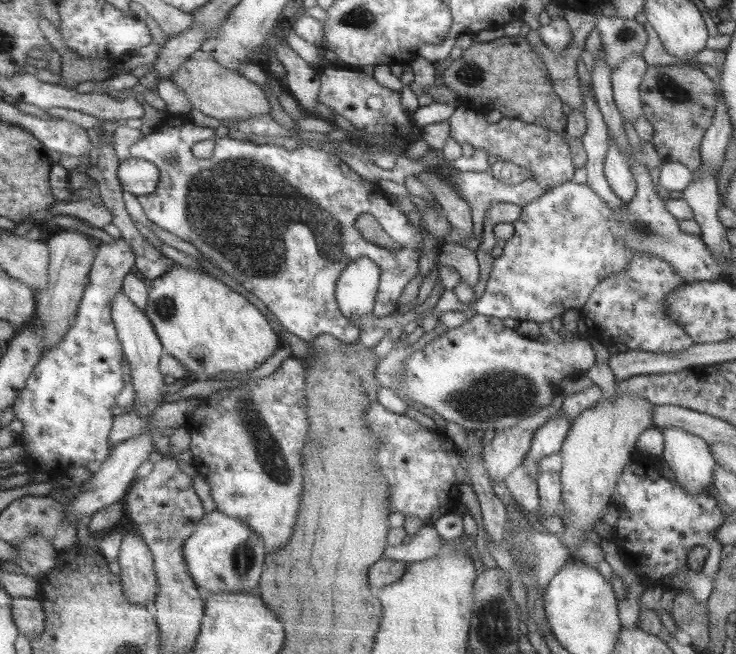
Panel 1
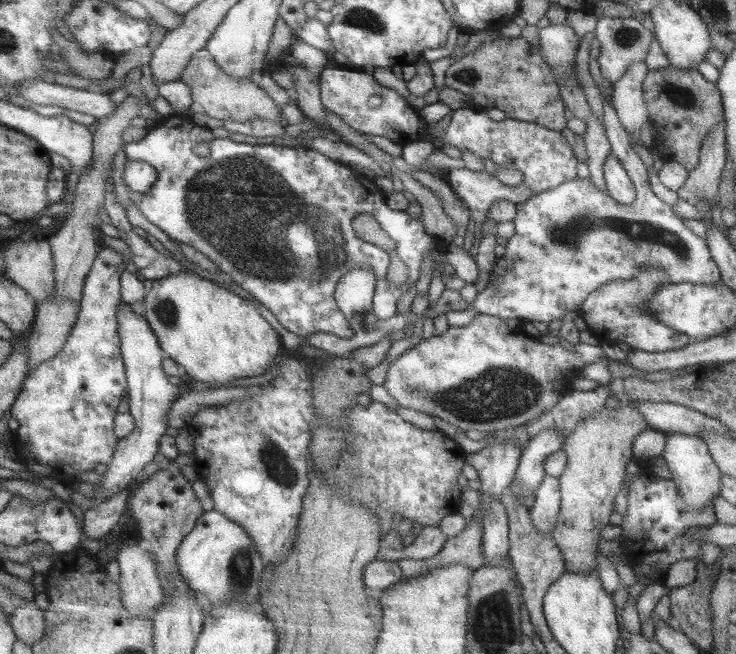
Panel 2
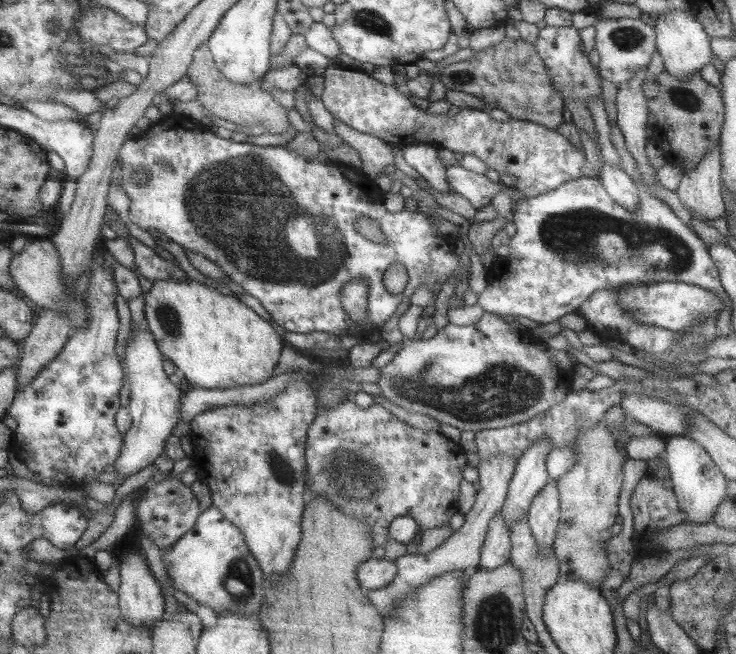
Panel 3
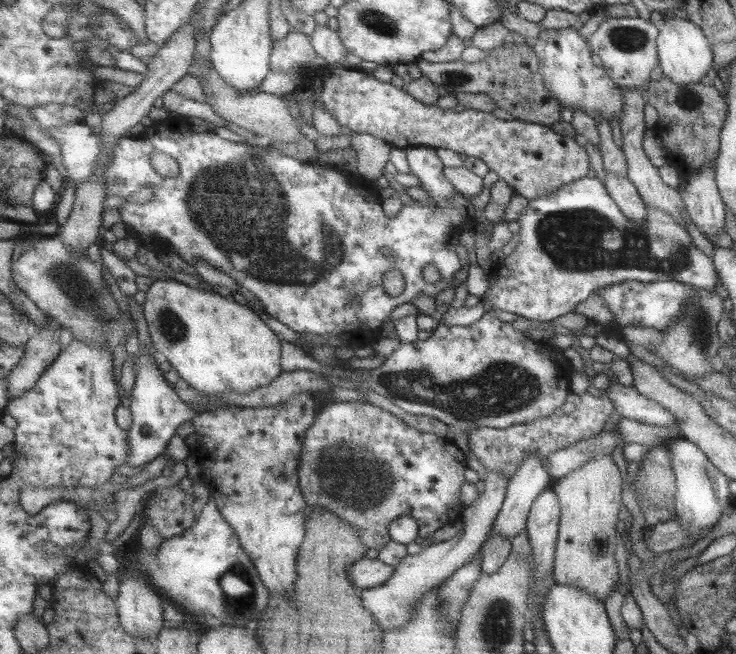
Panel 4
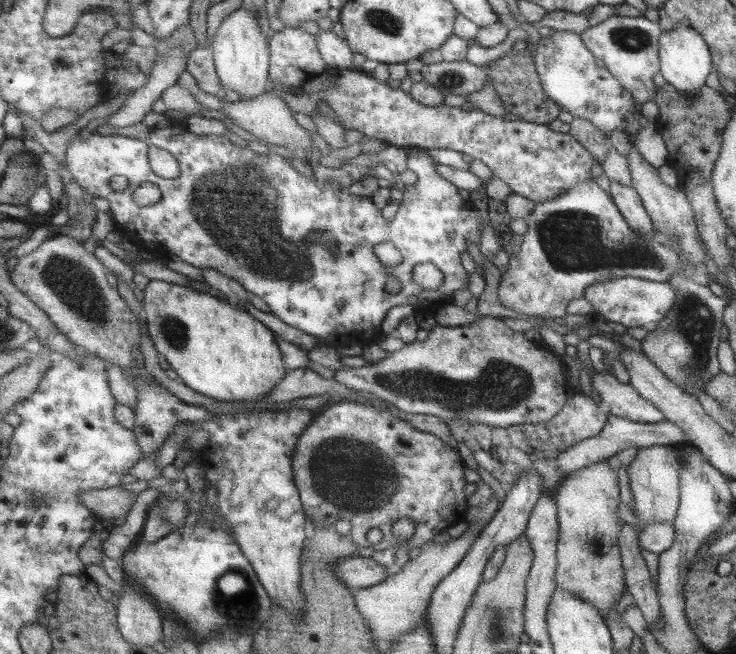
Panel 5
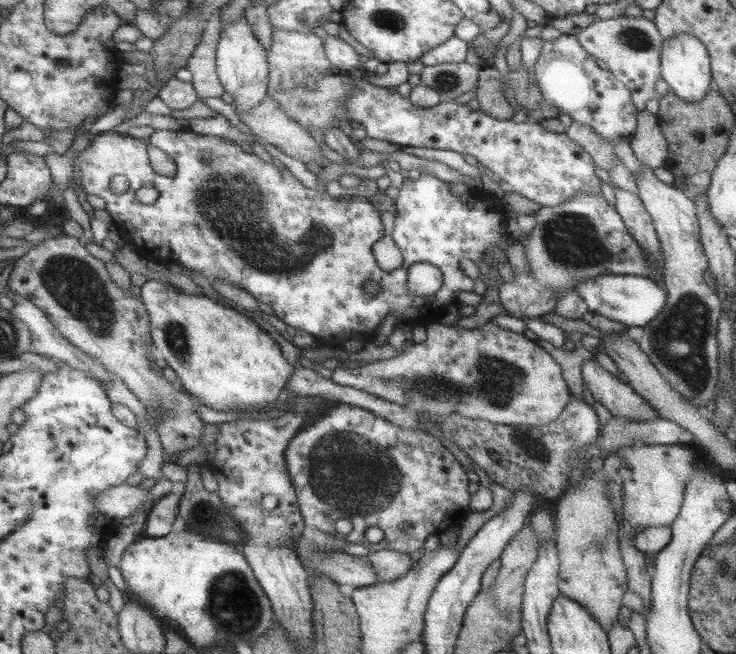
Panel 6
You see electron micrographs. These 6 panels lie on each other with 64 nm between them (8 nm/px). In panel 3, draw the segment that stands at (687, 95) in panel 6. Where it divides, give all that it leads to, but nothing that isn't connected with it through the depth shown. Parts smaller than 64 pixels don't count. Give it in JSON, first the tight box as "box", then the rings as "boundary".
{"box":[652,10,711,80],"boundary":[[[667,10],[657,13],[657,20],[652,22],[656,32],[656,52],[661,56],[663,70],[669,73],[669,76],[677,80],[685,80],[699,74],[699,70],[705,64],[711,63],[711,49],[709,49],[710,38],[705,34],[703,27],[687,11]]]}

